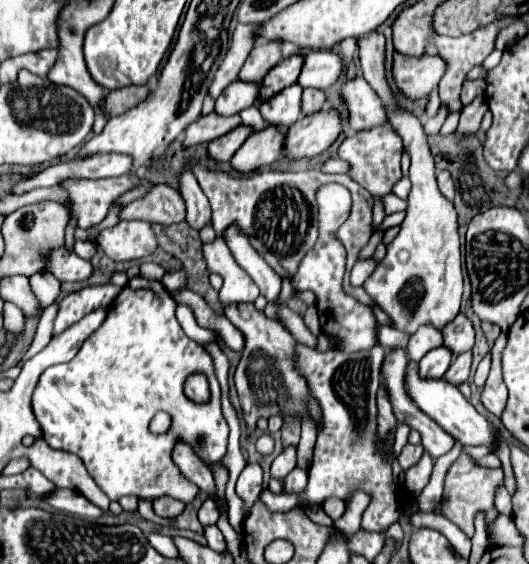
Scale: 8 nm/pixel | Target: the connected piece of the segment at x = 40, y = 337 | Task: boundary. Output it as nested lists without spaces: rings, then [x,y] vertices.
[[[54,302],[43,309],[44,313],[40,316],[34,340],[19,363],[22,364],[24,361],[32,358],[49,344],[54,335],[53,322],[58,309],[58,302]]]

